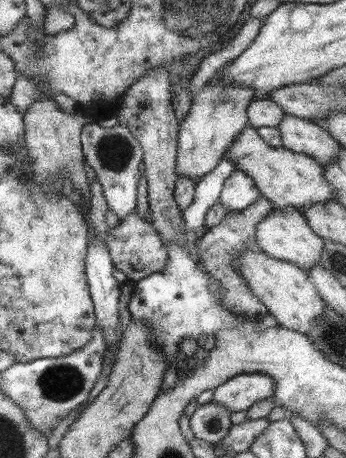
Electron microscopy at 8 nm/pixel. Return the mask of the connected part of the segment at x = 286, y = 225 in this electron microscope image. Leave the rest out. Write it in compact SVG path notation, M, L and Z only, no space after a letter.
M285 206L282 210L269 210L257 225L255 239L257 239L259 251L273 259L295 264L304 272L308 272L308 269L311 269L313 265L319 266L324 240L321 236L315 235L314 231L311 231L305 216L299 209Z

